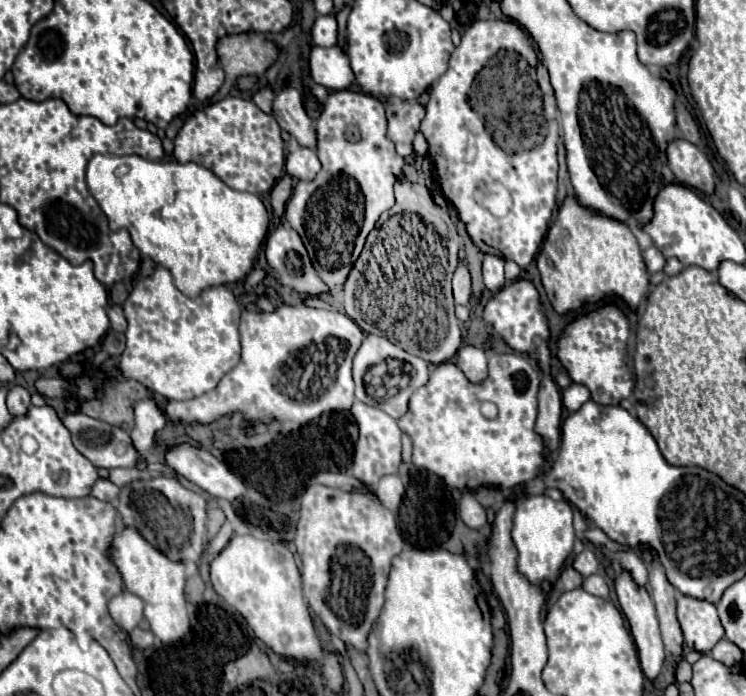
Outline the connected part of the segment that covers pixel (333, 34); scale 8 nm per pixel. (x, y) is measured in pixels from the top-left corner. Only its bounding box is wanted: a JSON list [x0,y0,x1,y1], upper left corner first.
[313,15,337,47]

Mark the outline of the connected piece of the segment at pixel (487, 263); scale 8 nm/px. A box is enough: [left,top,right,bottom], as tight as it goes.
[483,255,505,293]

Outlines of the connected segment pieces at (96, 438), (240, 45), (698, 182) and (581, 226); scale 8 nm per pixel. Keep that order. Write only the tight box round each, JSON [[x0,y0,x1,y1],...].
[[63,413,143,469],[217,33,281,93],[669,139,715,195],[537,197,651,315]]

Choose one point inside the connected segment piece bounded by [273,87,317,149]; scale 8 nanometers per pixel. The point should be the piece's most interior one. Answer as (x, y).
(288, 109)

